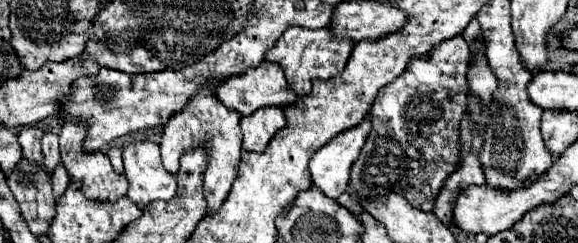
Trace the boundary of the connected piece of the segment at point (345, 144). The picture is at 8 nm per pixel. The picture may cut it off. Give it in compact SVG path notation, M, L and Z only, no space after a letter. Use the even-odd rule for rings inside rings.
M366 117L360 125L342 131L338 137L320 147L308 163L312 183L330 199L342 195L348 187L350 167L358 159L360 149L370 133L370 119Z

